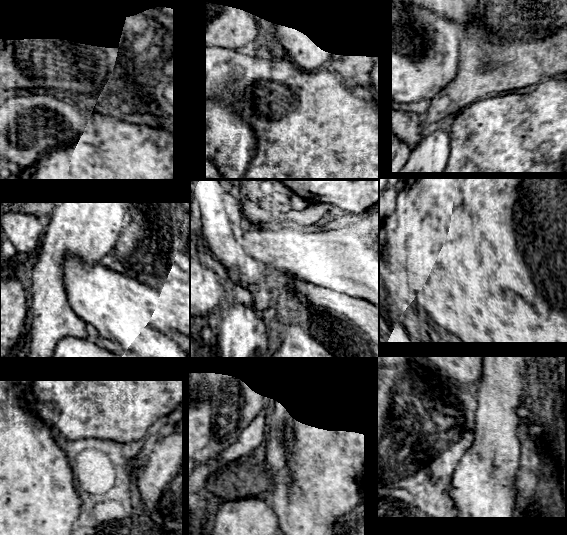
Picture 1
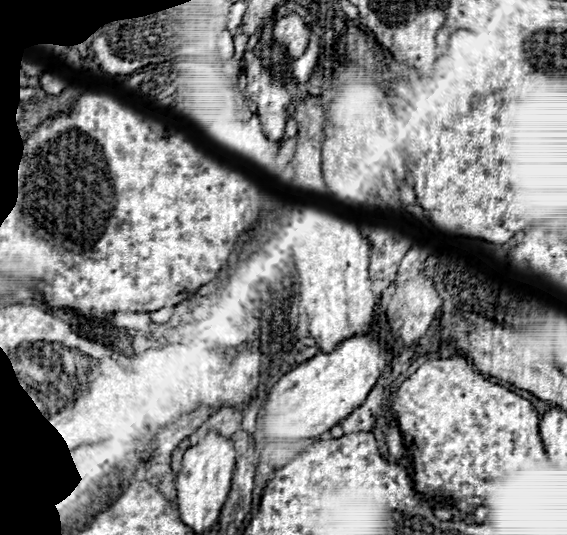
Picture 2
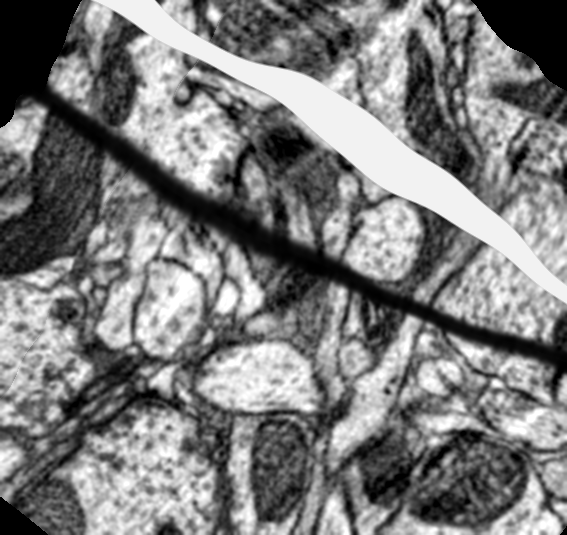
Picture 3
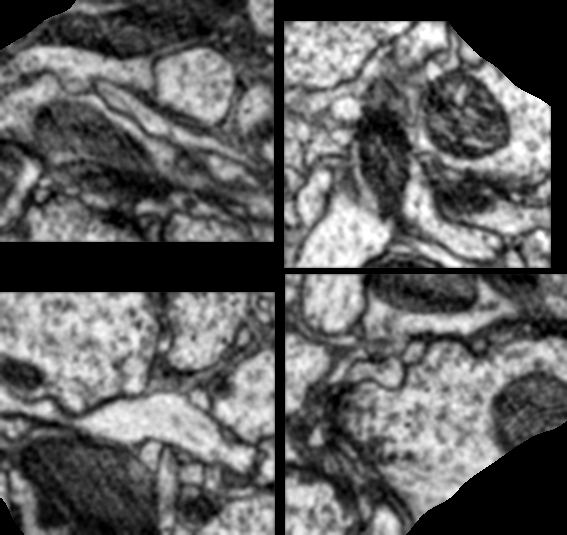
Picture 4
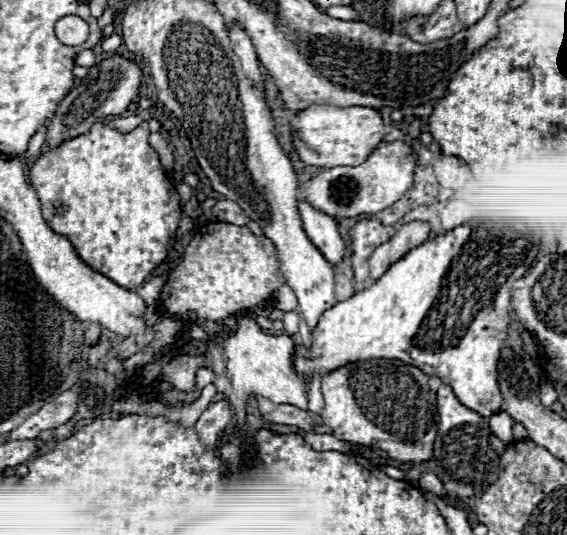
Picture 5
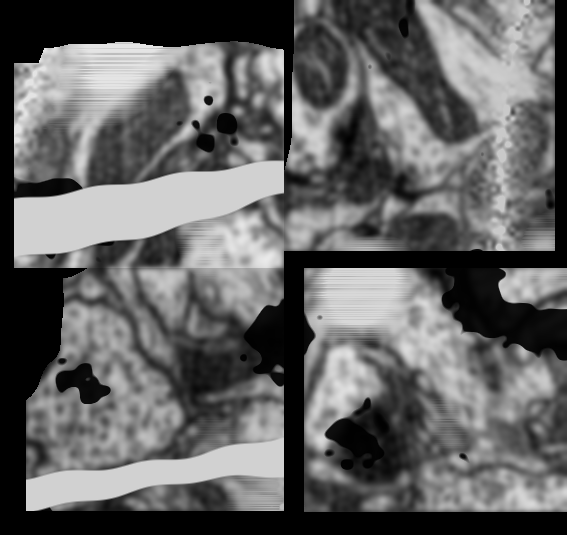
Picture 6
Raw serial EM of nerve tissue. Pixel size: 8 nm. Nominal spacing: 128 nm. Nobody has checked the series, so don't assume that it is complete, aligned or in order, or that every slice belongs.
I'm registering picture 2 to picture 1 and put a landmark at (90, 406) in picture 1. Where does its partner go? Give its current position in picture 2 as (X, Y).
(485, 201)

